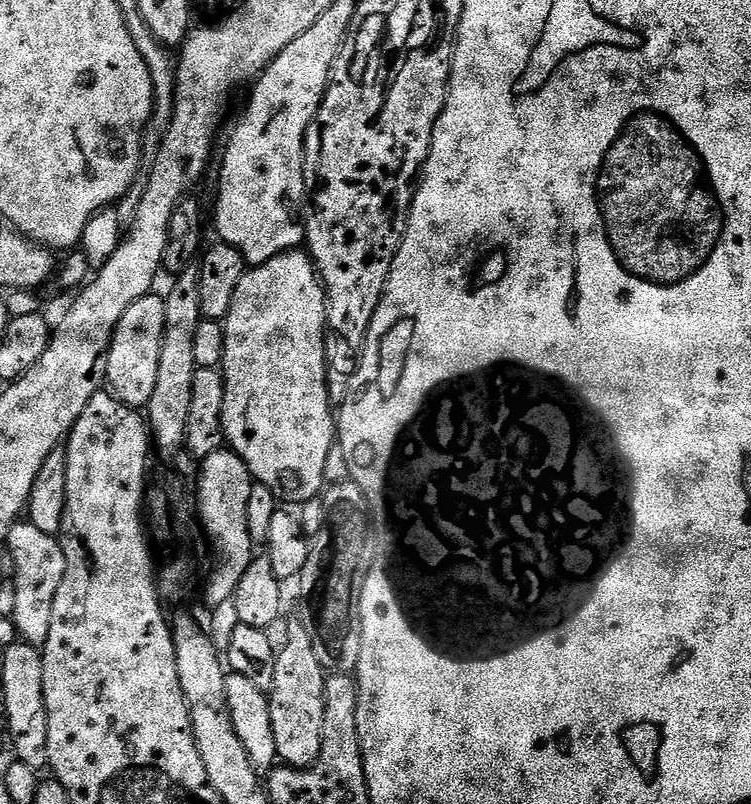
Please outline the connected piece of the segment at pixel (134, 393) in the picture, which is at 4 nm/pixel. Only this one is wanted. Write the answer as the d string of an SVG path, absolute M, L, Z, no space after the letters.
M149 294L138 298L122 322L114 330L112 345L108 351L107 387L116 399L126 406L143 409L154 394L154 385L158 382L158 357L162 355L162 334L166 326L166 306L164 296Z

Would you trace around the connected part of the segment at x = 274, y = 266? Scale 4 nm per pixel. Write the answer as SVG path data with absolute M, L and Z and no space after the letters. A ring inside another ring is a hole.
M293 250L278 254L265 264L249 267L242 282L238 282L238 290L234 290L234 302L230 302L228 317L222 323L222 371L226 386L222 426L227 447L246 462L255 483L265 484L281 501L289 500L301 506L308 499L321 495L328 455L334 452L338 440L338 420L328 395L328 301L312 257L307 251Z

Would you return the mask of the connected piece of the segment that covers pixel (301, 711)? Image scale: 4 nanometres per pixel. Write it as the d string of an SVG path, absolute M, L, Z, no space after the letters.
M293 618L288 624L288 641L279 645L274 666L274 686L267 693L271 727L274 732L274 745L281 765L289 768L306 769L312 767L322 750L322 730L324 729L324 681L326 673L314 646L310 643L310 634L306 634L303 620Z

